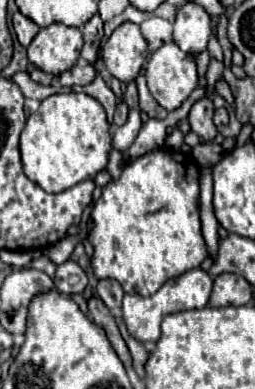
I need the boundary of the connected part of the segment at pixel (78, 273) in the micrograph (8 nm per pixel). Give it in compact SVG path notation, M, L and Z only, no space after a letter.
M65 261L65 263L57 265L55 287L57 287L57 291L61 291L65 295L83 293L83 289L87 287L87 275L83 273L83 269L77 263Z

